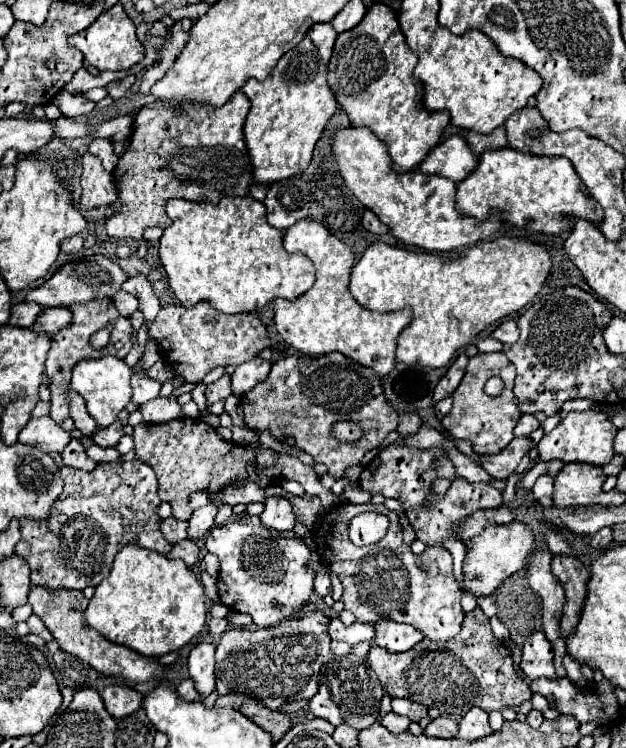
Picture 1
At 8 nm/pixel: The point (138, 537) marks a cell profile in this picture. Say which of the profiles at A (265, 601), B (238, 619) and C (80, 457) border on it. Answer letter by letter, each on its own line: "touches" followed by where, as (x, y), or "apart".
A: apart
B: apart
C: touches (80, 469)

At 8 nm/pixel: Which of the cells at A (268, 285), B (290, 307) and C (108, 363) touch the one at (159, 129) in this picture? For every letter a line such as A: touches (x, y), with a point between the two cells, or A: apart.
A: touches (197, 202)
B: apart
C: apart

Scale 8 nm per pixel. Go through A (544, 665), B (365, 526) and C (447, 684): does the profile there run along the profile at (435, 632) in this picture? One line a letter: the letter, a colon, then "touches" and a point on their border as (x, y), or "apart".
A: apart
B: touches (371, 543)
C: touches (448, 638)

